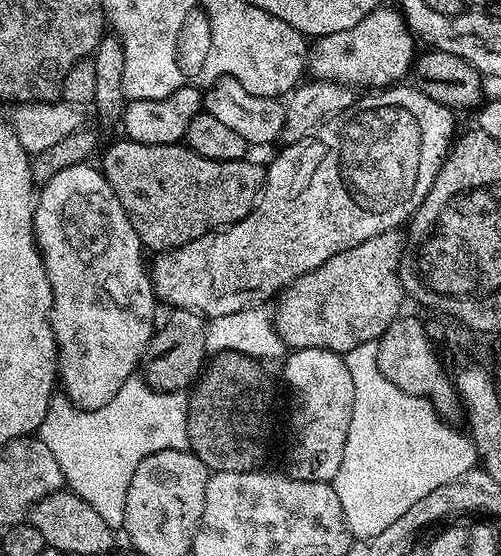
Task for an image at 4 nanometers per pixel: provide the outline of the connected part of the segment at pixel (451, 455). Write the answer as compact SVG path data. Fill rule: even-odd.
M364 342L363 345L357 345L353 349L344 354L345 364L350 370L351 381L354 382L355 398L352 406L351 425L347 429L347 445L343 445L343 461L339 461L339 473L331 480L335 493L339 497L339 505L343 505L343 517L350 535L354 540L372 537L377 533L382 533L387 525L394 524L399 517L406 513L415 501L419 501L419 497L427 496L431 493L431 489L436 489L439 485L444 485L447 481L455 481L455 477L463 477L463 473L467 473L472 467L478 466L477 450L473 448L473 440L469 438L464 430L456 431L452 427L452 422L446 421L442 416L437 414L432 402L422 395L407 393L405 390L399 389L397 385L393 385L387 377L383 376L382 371L378 367L378 347L377 342Z

